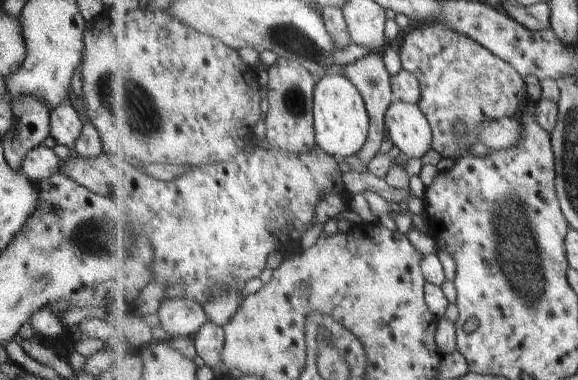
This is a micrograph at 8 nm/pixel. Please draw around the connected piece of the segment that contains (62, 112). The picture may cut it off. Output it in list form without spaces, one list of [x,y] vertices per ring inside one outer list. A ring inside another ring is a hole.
[[[68,101],[49,111],[49,137],[54,139],[55,144],[64,145],[66,148],[73,147],[81,131],[80,119]]]

